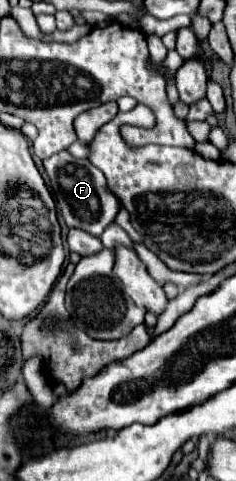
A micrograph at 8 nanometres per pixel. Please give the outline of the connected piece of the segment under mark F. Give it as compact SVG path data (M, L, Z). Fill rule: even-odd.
M59 151L57 155L43 161L43 167L51 181L51 191L61 207L61 215L69 227L85 229L87 233L101 235L107 225L113 223L119 201L113 191L107 187L105 175L89 161L89 159L75 159L69 151Z

